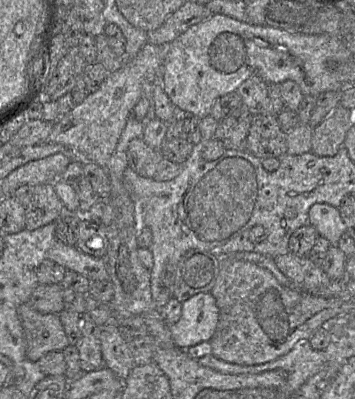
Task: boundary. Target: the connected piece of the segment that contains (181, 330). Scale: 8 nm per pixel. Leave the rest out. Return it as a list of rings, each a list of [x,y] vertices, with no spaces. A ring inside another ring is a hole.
[[[198,293],[182,303],[180,319],[170,325],[176,347],[186,350],[213,337],[219,308],[211,293]]]

